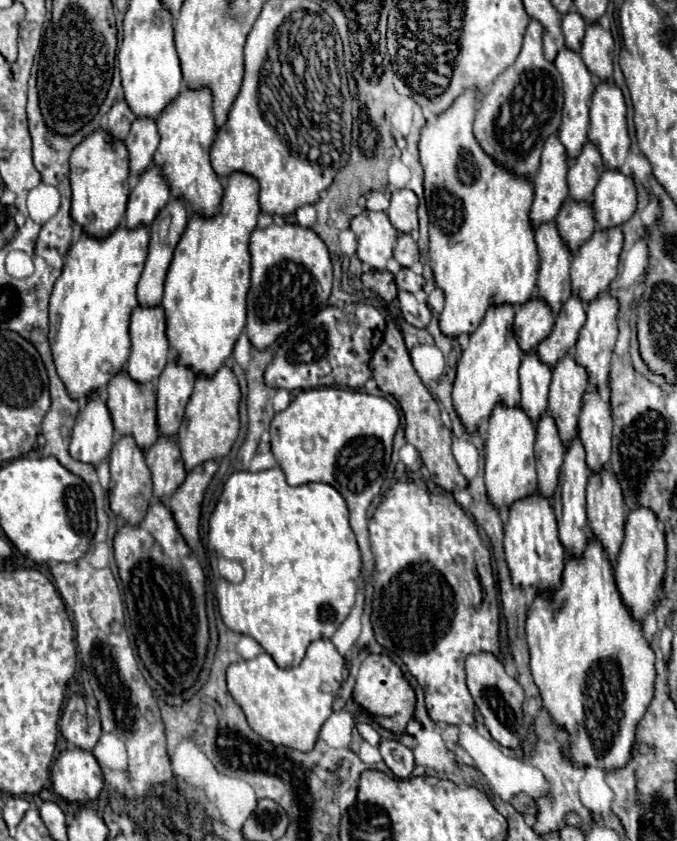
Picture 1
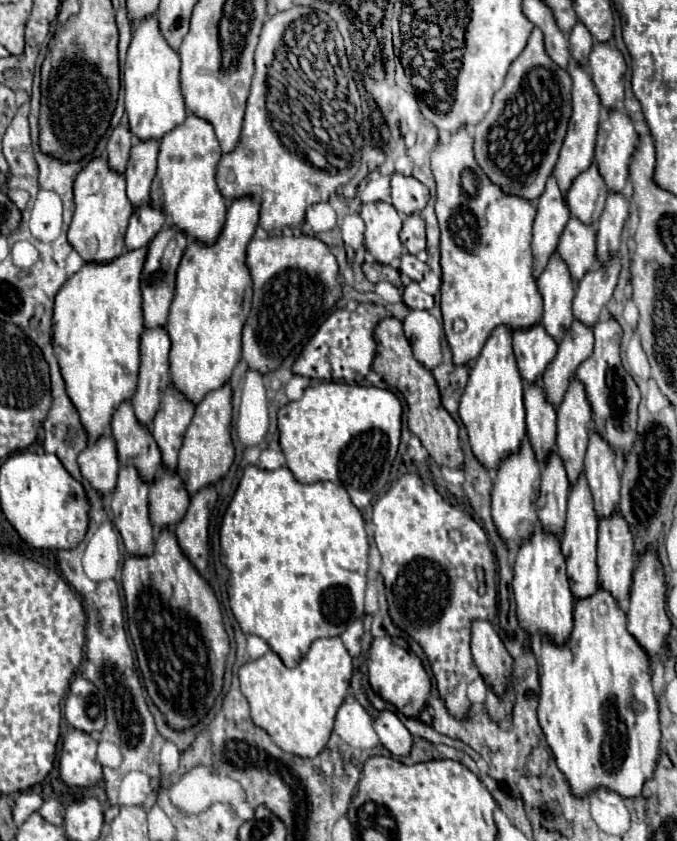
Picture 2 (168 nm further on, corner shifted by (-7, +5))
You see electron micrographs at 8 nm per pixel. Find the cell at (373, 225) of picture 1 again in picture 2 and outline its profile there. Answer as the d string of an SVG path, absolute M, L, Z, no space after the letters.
M373 202L363 204L361 218L365 222L365 246L371 256L381 262L389 264L393 258L403 254L403 244L399 240L401 230L401 216L399 212L387 202Z

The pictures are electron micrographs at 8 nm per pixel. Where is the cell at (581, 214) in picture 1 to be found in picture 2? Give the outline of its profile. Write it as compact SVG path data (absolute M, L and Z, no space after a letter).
M571 216L559 238L557 252L567 262L569 272L575 282L579 278L583 278L583 274L587 270L595 268L595 258L597 258L595 250L597 250L595 228L591 224L581 222L579 218Z

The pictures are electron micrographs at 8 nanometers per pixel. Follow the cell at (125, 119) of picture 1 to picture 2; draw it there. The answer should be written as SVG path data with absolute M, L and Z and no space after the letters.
M125 122L113 128L113 134L109 136L107 142L107 152L109 152L109 164L117 172L125 172L127 160L129 160L129 148L133 144L133 134Z

